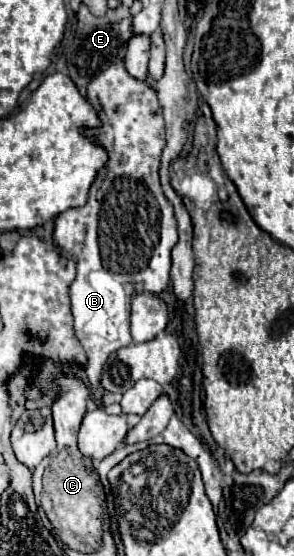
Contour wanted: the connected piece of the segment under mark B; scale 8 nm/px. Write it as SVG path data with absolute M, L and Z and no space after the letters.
M123 62L111 64L105 72L101 72L87 86L87 102L95 108L101 126L93 130L83 130L83 134L97 146L101 146L109 160L97 172L89 188L89 198L85 206L69 208L55 218L53 226L53 242L69 252L77 264L77 276L69 286L71 310L75 320L75 336L81 342L87 354L87 376L91 386L99 386L99 372L107 362L107 356L117 348L129 346L129 308L133 296L139 292L161 294L169 288L169 270L171 270L171 250L177 244L177 224L171 212L171 204L163 196L159 188L159 156L165 144L165 128L163 128L163 110L159 108L155 90L145 82L135 80Z

